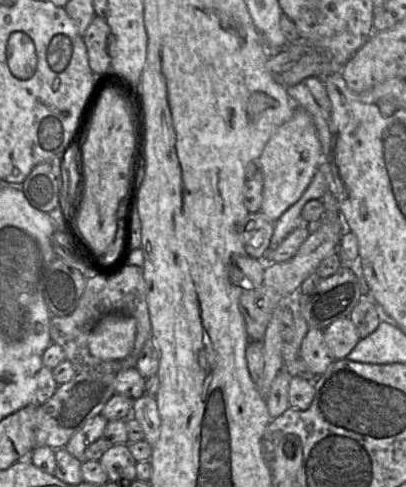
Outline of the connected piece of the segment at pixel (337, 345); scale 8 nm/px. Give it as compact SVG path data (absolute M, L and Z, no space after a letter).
M349 317L333 321L323 329L323 336L335 360L346 358L360 340L357 328Z

